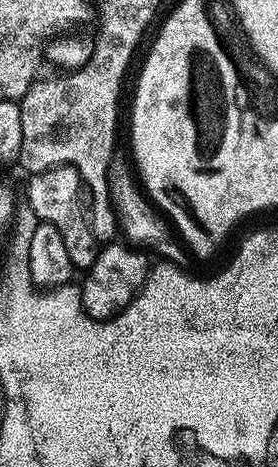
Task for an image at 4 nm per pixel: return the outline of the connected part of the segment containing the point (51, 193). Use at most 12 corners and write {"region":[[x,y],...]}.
{"region":[[75,166],[30,175],[26,205],[53,224],[76,271],[93,268],[93,236]]}

